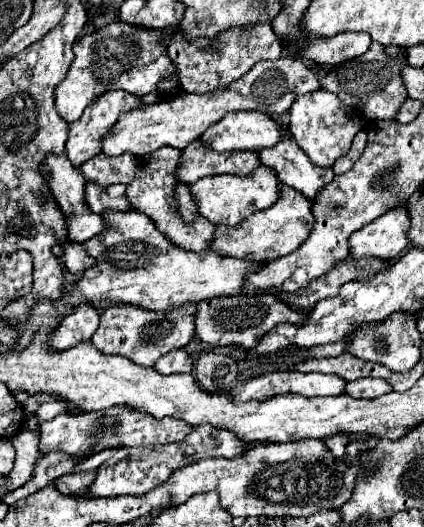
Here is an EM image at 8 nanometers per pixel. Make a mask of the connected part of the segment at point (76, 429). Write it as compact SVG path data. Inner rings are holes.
M110 407L108 411L82 411L78 415L64 413L54 417L52 421L42 423L42 443L40 453L48 455L50 451L62 451L66 455L96 455L104 449L114 447L140 447L140 445L166 445L182 441L190 433L190 425L164 417L156 419L152 415L142 415L140 411L132 411L130 407Z

